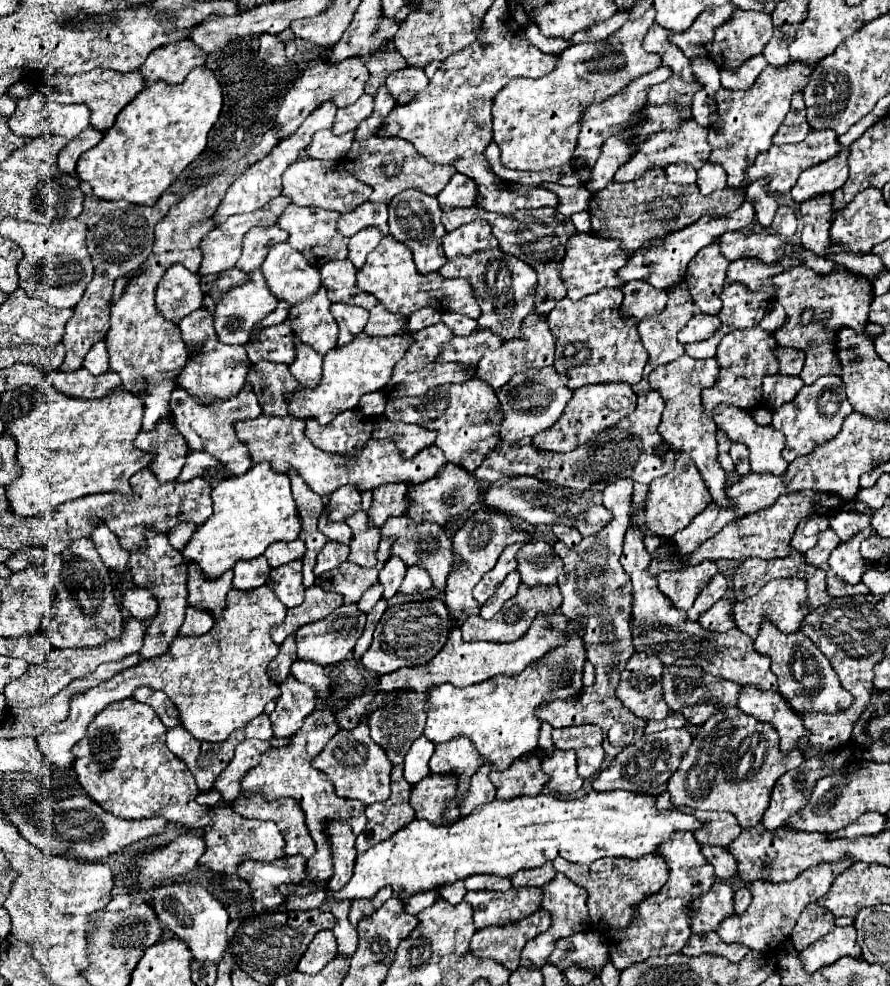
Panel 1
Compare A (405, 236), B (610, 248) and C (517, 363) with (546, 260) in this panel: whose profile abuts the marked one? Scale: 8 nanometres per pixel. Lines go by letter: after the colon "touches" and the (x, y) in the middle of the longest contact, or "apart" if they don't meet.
A: touches (442, 223)
B: touches (561, 262)
C: touches (538, 315)

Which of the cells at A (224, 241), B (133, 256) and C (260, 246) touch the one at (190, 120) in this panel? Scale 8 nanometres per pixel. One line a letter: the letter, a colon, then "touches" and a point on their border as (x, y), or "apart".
A: apart
B: touches (130, 201)
C: apart

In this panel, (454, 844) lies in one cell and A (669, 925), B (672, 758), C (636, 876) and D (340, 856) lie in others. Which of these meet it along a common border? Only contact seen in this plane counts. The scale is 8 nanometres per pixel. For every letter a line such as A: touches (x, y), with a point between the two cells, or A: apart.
A: touches (672, 837)
B: touches (621, 789)
C: touches (601, 858)
D: touches (351, 876)

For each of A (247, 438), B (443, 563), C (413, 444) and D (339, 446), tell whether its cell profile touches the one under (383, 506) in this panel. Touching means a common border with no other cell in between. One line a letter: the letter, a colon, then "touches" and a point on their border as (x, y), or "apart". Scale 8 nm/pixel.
A: touches (391, 483)
B: touches (391, 517)
C: apart
D: apart

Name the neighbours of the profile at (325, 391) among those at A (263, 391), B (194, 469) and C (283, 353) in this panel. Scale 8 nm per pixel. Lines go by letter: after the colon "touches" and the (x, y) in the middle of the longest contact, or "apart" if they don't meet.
A: touches (285, 398)
B: apart
C: apart

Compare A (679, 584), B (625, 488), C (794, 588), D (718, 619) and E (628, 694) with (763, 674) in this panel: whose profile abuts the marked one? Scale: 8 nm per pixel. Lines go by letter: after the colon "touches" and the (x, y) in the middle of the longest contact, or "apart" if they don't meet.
A: touches (666, 598)
B: touches (631, 585)
C: touches (744, 633)
D: touches (711, 630)
E: touches (654, 656)

